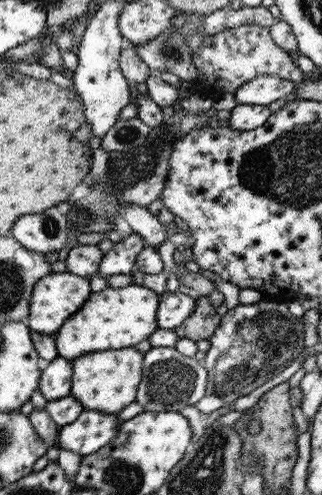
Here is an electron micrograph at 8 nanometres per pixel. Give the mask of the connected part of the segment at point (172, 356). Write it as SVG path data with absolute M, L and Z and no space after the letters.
M152 347L143 355L141 373L135 401L148 412L180 412L186 406L195 405L208 386L206 367L194 357L180 354L175 347Z

